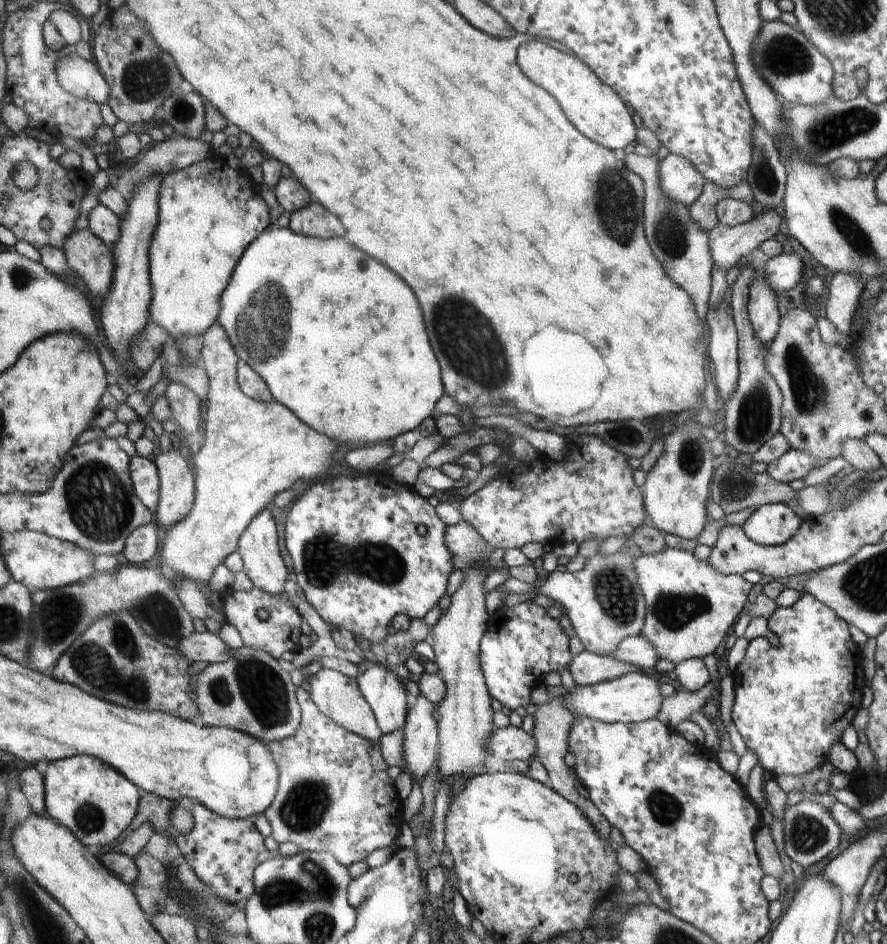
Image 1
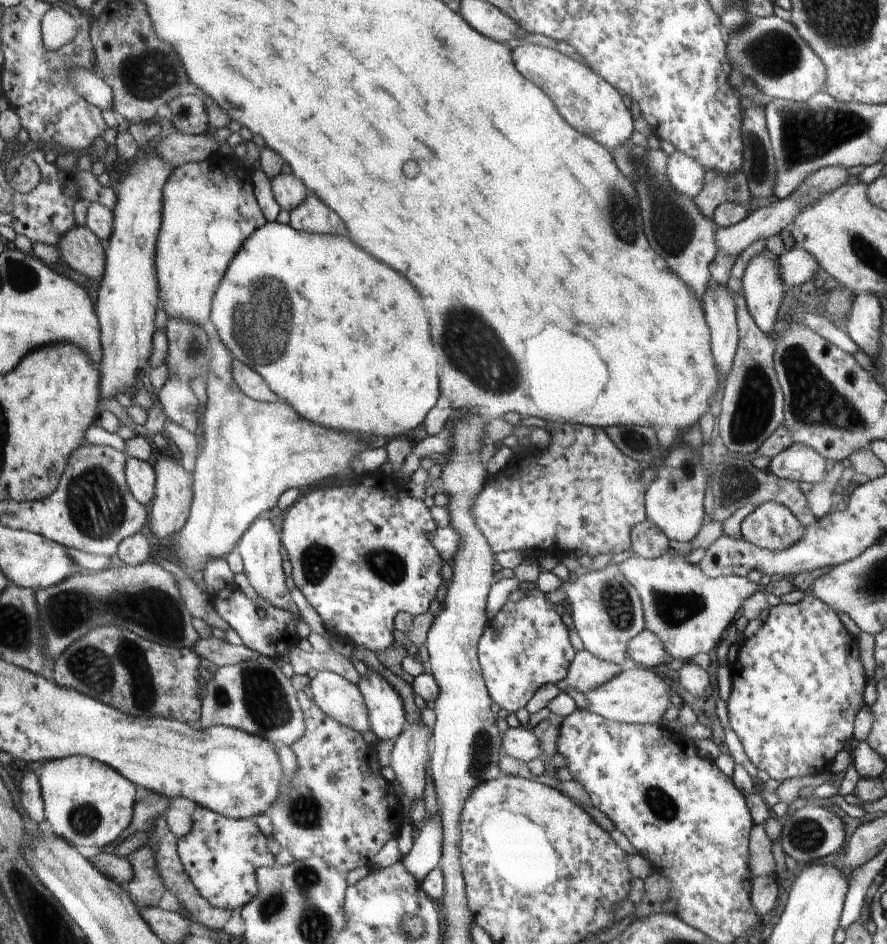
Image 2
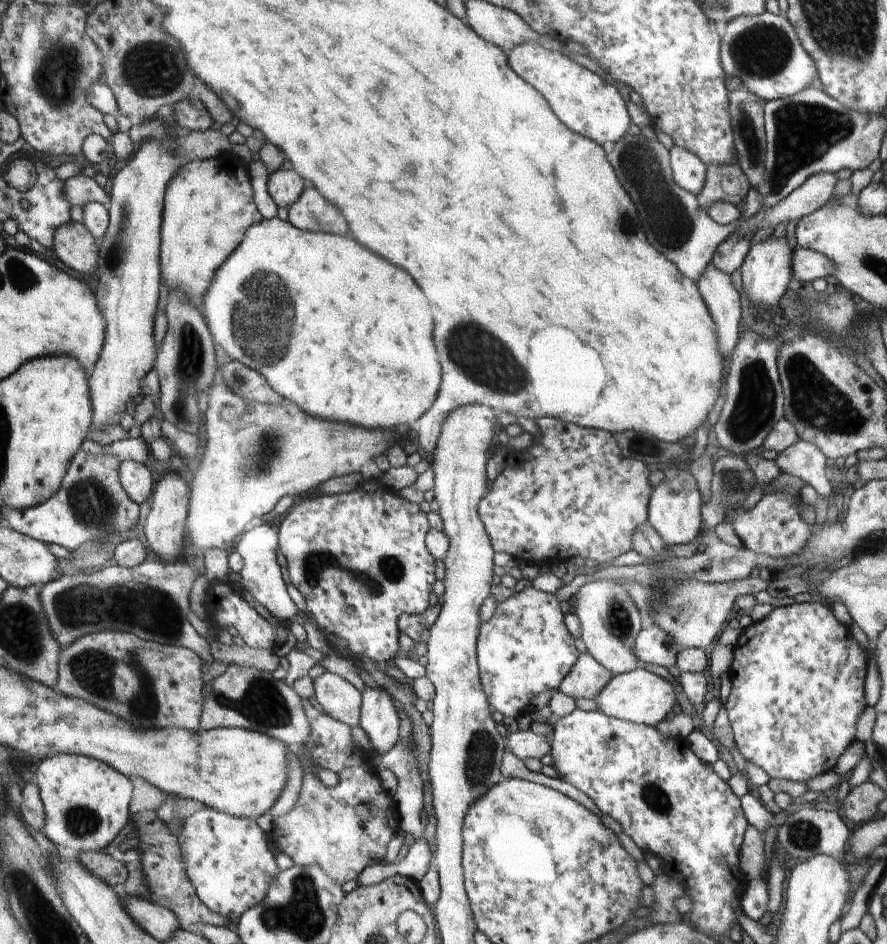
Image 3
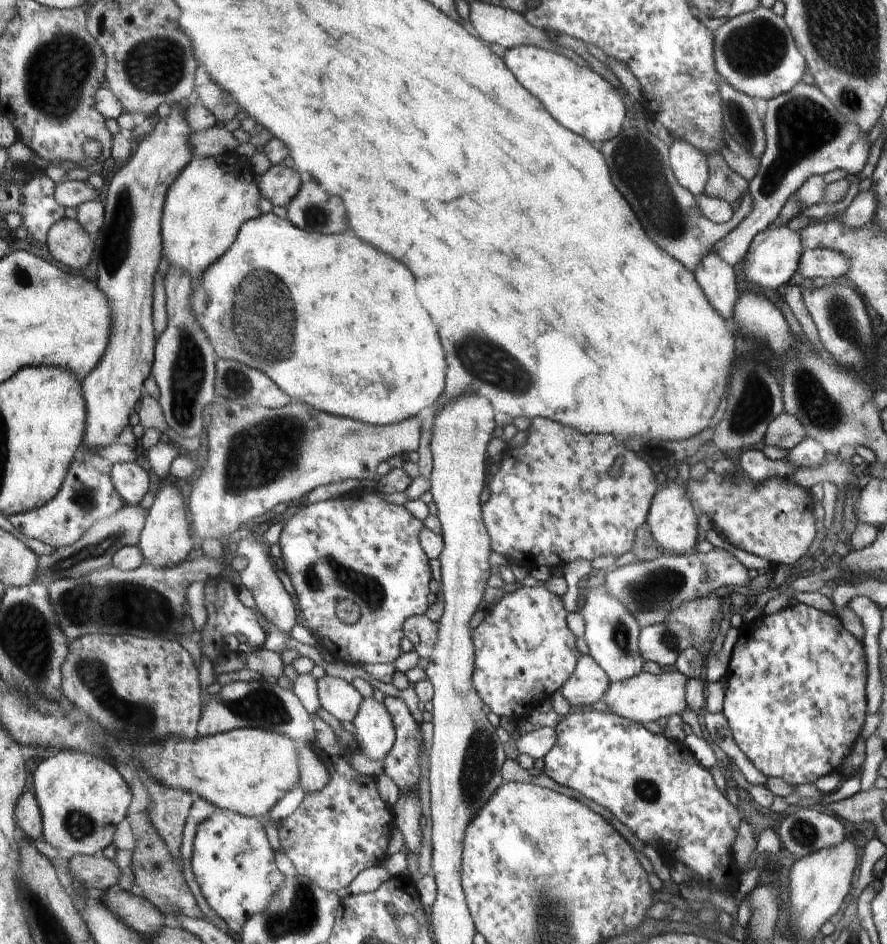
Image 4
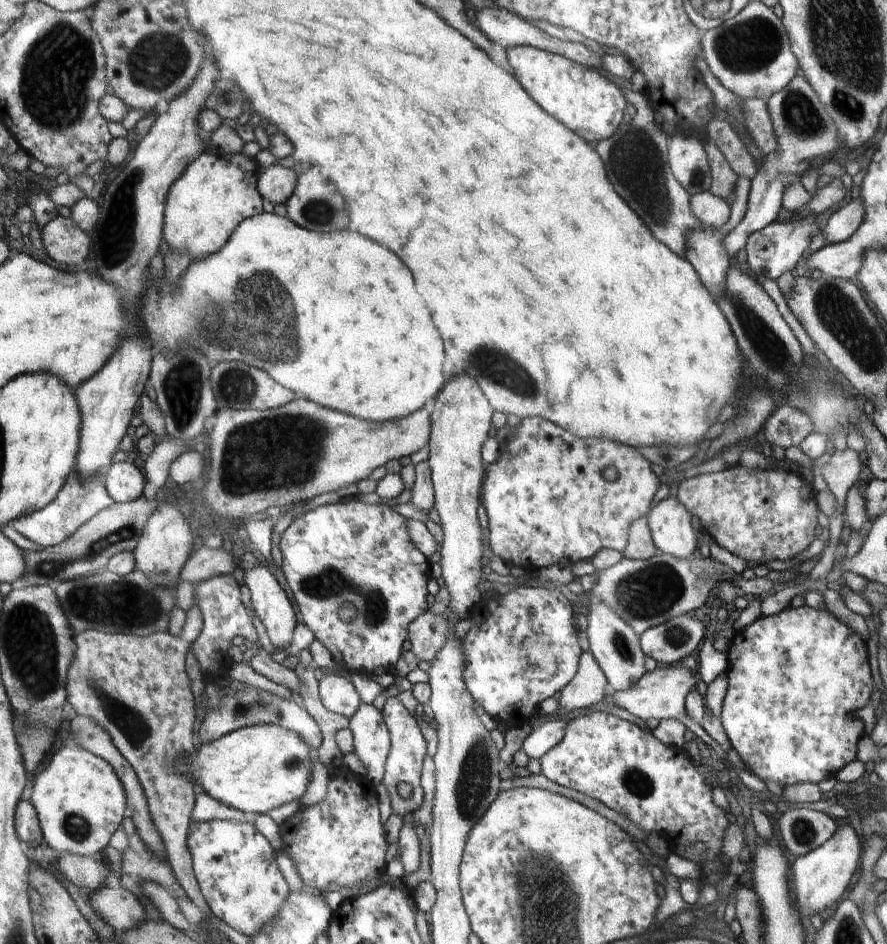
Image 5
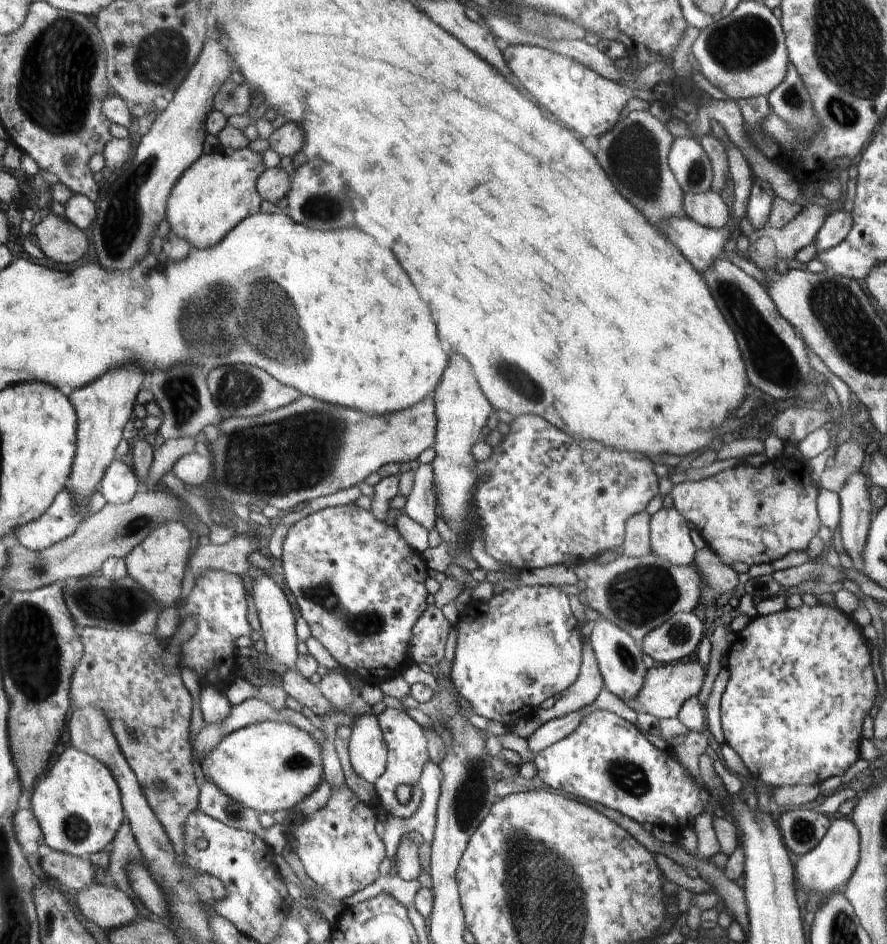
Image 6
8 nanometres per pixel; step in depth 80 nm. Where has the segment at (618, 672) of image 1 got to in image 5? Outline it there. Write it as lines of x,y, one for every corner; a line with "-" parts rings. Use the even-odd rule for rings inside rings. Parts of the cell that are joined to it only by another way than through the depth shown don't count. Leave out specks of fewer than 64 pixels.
590,650
584,651
574,680
561,690
559,707
554,714
572,712
598,704
608,690
607,678
595,655

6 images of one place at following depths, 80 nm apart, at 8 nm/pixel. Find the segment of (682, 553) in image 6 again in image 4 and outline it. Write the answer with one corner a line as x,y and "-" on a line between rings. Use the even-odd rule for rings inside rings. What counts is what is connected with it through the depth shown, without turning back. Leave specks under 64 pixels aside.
676,478
667,488
656,493
647,522
648,530
658,547
662,550
670,548
670,551
676,551
680,555
682,552
690,552
698,542
698,515
685,484
686,482
679,483

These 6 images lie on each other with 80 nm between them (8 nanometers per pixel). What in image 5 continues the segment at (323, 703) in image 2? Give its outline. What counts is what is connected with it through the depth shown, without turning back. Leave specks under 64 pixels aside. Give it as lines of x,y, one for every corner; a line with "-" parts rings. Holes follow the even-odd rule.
324,674
319,680
319,697
328,711
349,718
361,703
353,682
344,675

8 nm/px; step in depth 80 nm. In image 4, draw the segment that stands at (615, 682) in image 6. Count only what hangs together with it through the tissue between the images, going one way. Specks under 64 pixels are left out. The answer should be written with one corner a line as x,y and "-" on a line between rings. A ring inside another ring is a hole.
588,588
586,602
580,614
585,620
584,638
588,644
589,654
596,663
610,676
611,682
628,681
636,677
644,668
645,658
639,650
641,631
635,615
627,609
620,599
613,597
606,589

